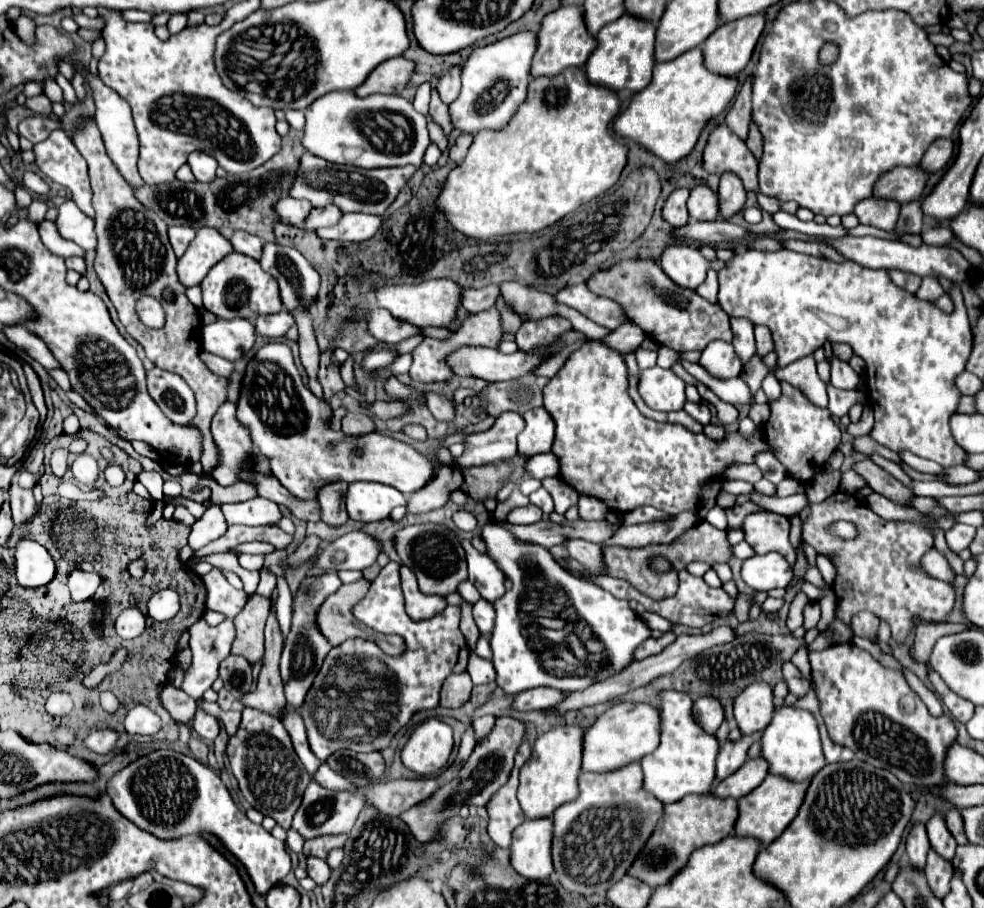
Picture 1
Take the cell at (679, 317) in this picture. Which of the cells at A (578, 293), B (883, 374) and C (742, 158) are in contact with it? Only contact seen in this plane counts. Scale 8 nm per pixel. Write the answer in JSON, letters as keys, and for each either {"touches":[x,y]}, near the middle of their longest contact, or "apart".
{"A":{"touches":[607,298]},"B":{"touches":[723,309]},"C":"apart"}

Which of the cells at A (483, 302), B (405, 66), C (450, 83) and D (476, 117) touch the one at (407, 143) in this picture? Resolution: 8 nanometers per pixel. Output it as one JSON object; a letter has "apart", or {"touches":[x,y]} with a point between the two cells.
{"A":"apart","B":{"touches":[374,93]},"C":"apart","D":"apart"}

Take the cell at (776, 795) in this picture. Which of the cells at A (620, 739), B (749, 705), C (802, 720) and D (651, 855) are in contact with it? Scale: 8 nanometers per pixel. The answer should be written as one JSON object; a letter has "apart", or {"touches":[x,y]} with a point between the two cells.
{"A":"apart","B":"apart","C":{"touches":[787,779]},"D":{"touches":[736,817]}}

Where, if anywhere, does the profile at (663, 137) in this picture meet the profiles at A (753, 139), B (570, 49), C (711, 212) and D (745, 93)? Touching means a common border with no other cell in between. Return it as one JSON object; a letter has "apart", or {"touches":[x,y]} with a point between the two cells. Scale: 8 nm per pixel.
{"A":"apart","B":"apart","C":"apart","D":{"touches":[732,98]}}

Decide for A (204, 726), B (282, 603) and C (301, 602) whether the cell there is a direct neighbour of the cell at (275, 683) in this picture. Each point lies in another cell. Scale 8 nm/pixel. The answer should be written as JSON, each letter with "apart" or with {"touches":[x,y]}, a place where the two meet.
{"A":"apart","B":{"touches":[279,624]},"C":{"touches":[280,674]}}

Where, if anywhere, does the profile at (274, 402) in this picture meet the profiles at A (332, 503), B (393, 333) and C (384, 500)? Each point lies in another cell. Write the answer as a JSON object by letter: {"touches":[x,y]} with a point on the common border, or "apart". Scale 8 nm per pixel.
{"A":{"touches":[331,483]},"B":"apart","C":{"touches":[382,483]}}

